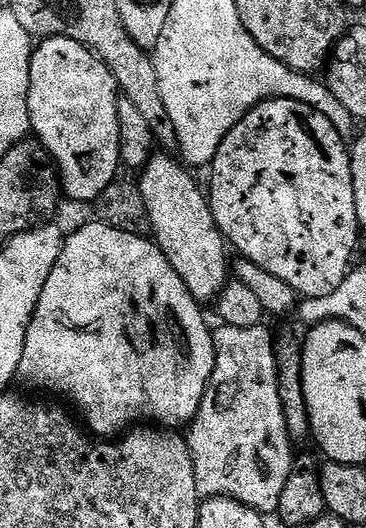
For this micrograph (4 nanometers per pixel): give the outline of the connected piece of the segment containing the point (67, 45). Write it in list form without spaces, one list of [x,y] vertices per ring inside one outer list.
[[[63,36],[43,39],[32,51],[30,64],[30,88],[28,89],[28,111],[30,130],[48,150],[60,171],[63,193],[76,202],[95,203],[98,196],[111,182],[116,181],[122,170],[120,145],[118,144],[118,93],[116,78],[108,70],[103,58],[97,58],[87,46],[78,40]]]

